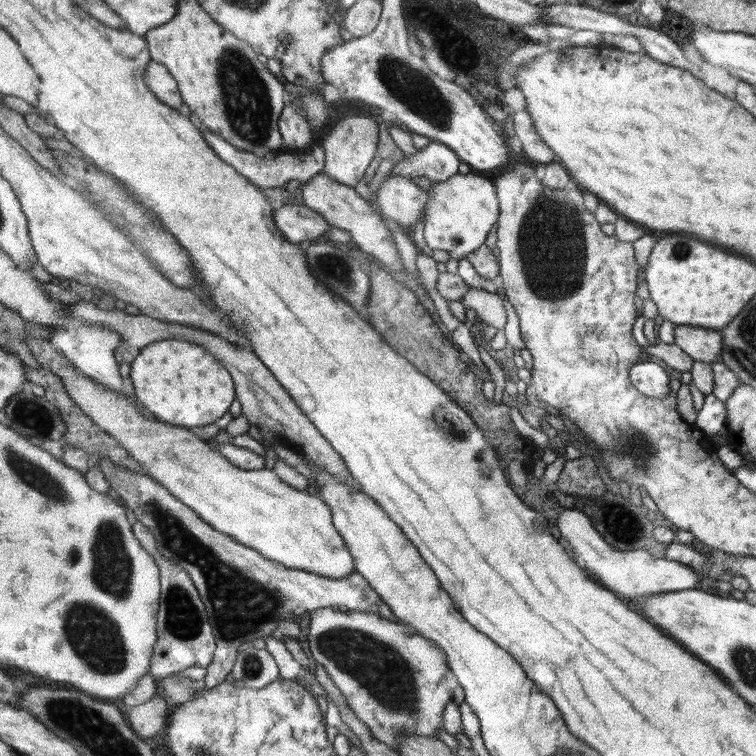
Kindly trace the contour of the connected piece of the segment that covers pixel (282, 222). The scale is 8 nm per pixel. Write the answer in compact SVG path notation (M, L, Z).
M287 204L274 208L272 213L276 228L284 234L284 238L292 244L300 242L323 240L330 224L322 218L321 214L314 212L306 205Z

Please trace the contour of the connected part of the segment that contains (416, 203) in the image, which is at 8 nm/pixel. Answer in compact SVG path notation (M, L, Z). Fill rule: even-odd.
M388 175L378 187L376 195L376 202L378 202L380 213L384 218L392 220L406 230L408 230L410 226L415 225L421 217L424 218L424 209L426 209L426 203L428 203L428 189L421 189L412 179L408 179L402 175Z

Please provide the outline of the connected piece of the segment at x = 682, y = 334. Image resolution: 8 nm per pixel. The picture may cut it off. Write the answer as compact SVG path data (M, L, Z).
M675 325L671 341L694 361L710 364L720 360L722 353L720 331L692 325Z

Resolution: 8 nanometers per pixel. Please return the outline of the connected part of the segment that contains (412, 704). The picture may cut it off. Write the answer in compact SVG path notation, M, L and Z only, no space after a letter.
M324 607L312 611L309 618L308 648L313 658L325 668L348 705L354 709L356 718L364 722L372 737L396 752L398 737L404 733L438 738L441 728L444 728L444 708L449 700L453 700L451 671L448 669L446 654L438 648L438 644L420 636L409 625L390 622L378 614L354 610L345 613L338 608Z

